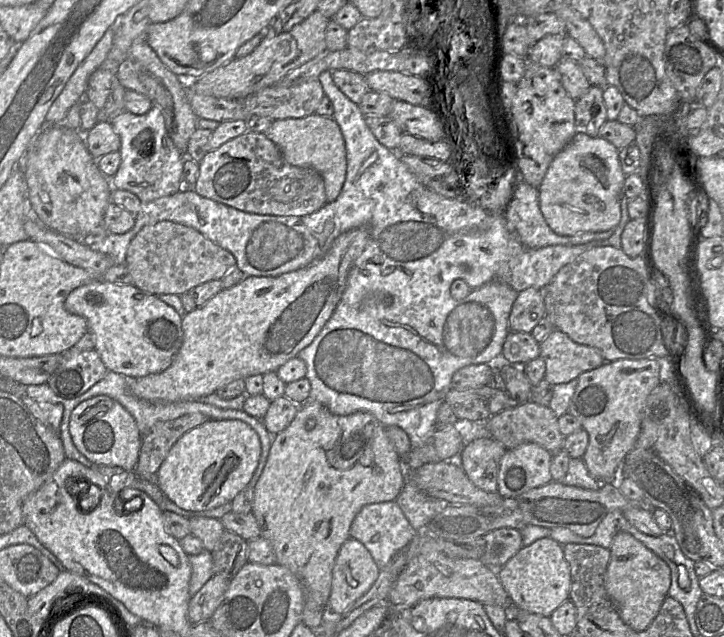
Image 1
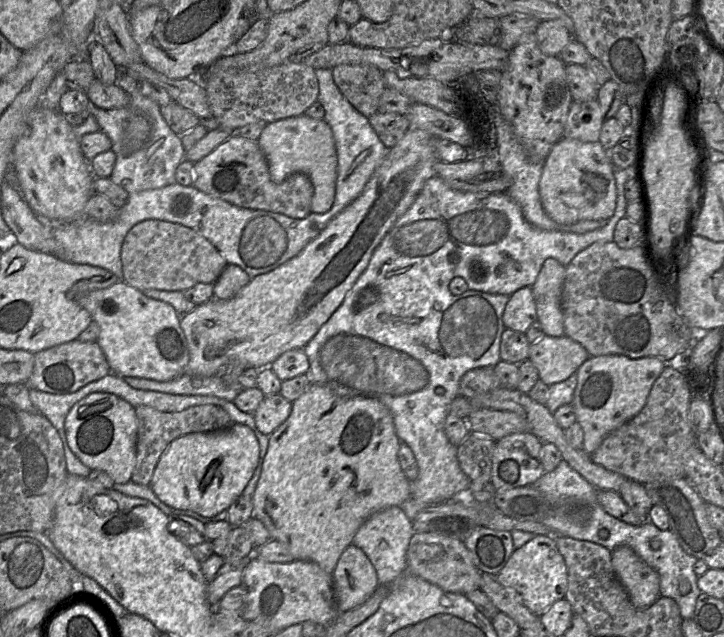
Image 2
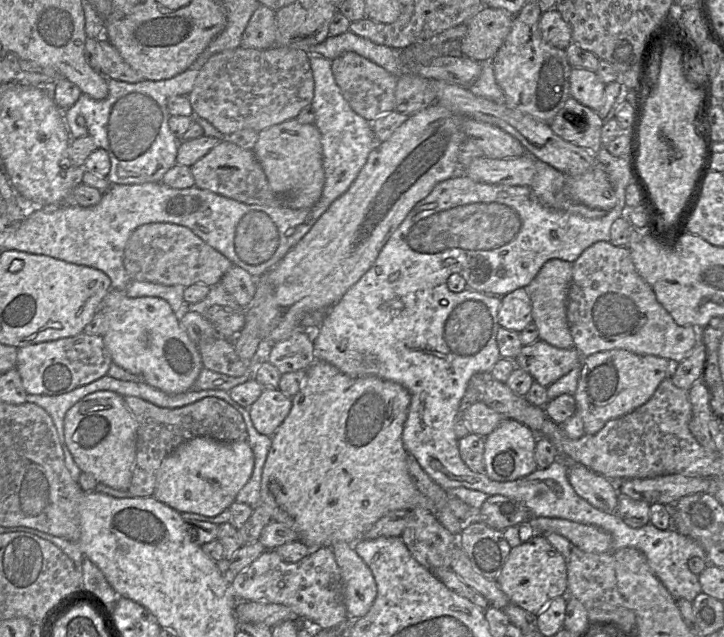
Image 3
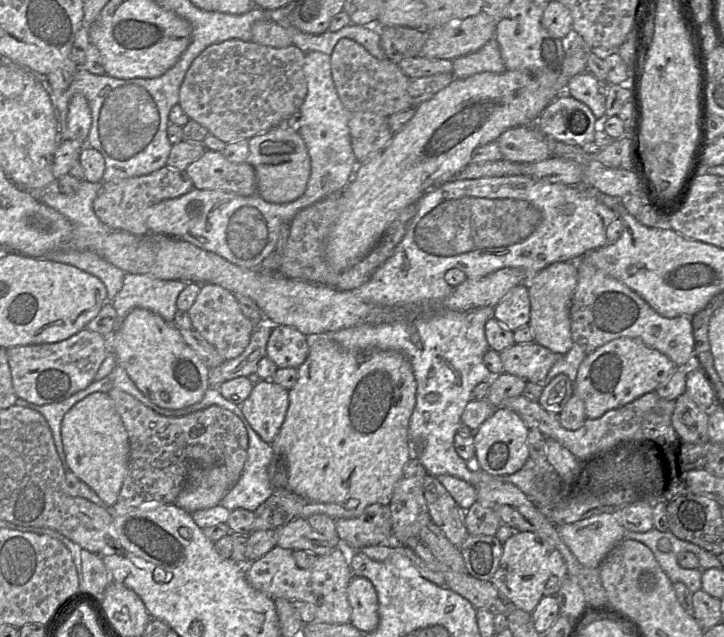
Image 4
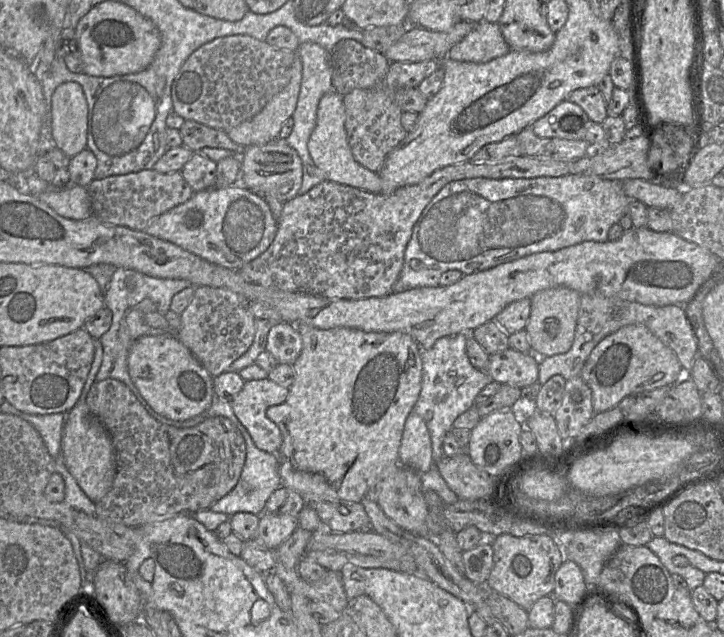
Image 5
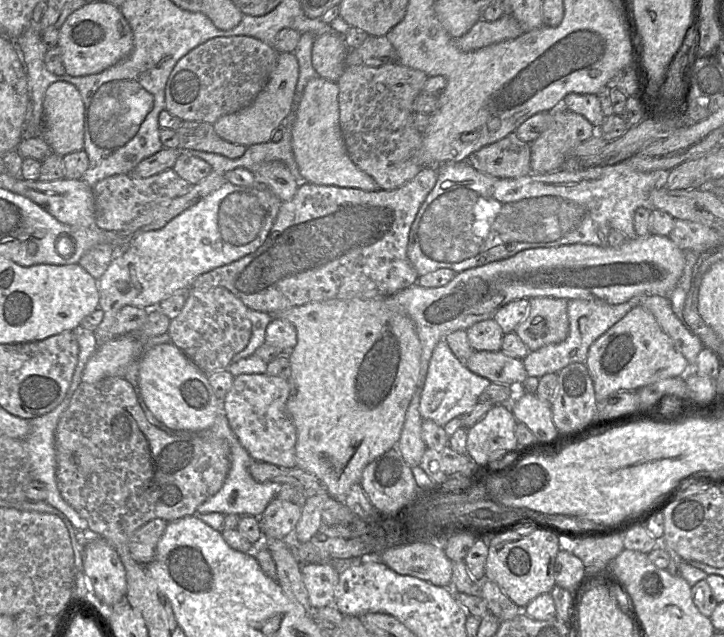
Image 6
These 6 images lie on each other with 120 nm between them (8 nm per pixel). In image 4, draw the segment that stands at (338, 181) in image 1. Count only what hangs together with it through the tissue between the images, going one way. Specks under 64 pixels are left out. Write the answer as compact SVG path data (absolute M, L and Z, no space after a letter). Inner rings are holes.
M280 124L248 140L247 162L255 169L257 194L268 202L288 203L299 198L306 190L311 173L310 156L298 131Z

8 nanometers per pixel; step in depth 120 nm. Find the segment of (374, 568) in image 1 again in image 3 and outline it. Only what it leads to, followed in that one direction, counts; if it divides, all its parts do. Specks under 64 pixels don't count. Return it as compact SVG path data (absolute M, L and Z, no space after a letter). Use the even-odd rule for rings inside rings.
M337 542L332 545L332 550L343 579L348 617L357 620L369 612L377 596L375 578L353 544Z

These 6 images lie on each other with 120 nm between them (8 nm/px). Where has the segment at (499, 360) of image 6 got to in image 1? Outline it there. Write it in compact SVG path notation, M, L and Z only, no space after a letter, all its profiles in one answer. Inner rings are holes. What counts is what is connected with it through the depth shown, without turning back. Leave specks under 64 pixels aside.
M554 328L539 346L539 357L546 364L544 379L552 385L577 379L581 373L606 362L598 350L574 342L557 328Z

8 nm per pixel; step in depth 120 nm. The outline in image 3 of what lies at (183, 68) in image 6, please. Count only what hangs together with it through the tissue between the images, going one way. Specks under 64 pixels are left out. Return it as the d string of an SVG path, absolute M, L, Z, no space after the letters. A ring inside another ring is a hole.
M238 47L208 59L188 98L193 117L204 118L228 137L242 129L259 132L295 119L303 108L310 106L313 96L314 79L308 52L289 47L265 50Z

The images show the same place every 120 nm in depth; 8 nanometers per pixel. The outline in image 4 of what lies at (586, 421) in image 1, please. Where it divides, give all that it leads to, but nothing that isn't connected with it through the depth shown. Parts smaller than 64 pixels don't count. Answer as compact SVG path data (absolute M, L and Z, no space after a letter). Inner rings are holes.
M621 337L587 354L579 366L573 392L583 400L587 419L597 419L608 410L655 391L670 378L675 368L676 365L669 357L640 339Z

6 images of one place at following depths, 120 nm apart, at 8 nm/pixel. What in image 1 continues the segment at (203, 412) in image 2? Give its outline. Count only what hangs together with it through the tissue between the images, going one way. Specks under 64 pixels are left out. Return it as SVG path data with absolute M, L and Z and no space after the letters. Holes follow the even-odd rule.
M191 413L155 423L141 439L138 462L134 469L137 477L153 479L175 442L207 420L208 417L202 413Z

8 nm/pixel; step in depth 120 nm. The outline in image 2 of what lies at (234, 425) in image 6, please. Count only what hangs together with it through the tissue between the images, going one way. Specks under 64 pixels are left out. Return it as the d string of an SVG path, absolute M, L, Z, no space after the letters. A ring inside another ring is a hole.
M280 393L267 395L253 413L257 429L269 436L290 415L292 403Z

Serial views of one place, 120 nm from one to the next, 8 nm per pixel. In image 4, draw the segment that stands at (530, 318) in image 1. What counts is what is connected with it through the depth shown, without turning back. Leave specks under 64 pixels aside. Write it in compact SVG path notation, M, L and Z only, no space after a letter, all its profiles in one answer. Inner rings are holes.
M527 284L511 288L493 308L492 317L512 332L527 325L530 318Z

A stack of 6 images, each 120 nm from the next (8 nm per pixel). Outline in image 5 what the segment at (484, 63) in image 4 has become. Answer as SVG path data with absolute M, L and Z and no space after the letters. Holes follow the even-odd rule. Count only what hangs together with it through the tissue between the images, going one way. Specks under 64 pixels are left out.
M480 21L449 50L447 57L463 62L485 63L510 50L498 23Z

